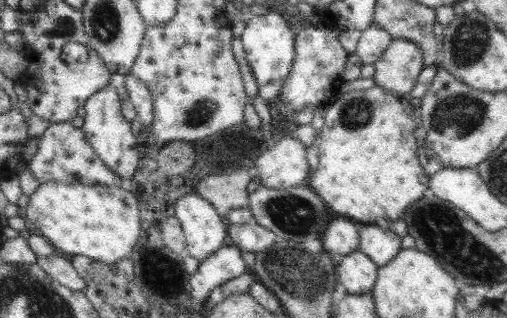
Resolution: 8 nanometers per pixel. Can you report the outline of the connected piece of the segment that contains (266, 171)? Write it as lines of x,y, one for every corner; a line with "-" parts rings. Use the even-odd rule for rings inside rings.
293,136
275,140
271,145
265,146
260,154
257,154
255,177
260,180
261,185
277,189
305,184
311,172
309,163
307,163
309,153
309,148

